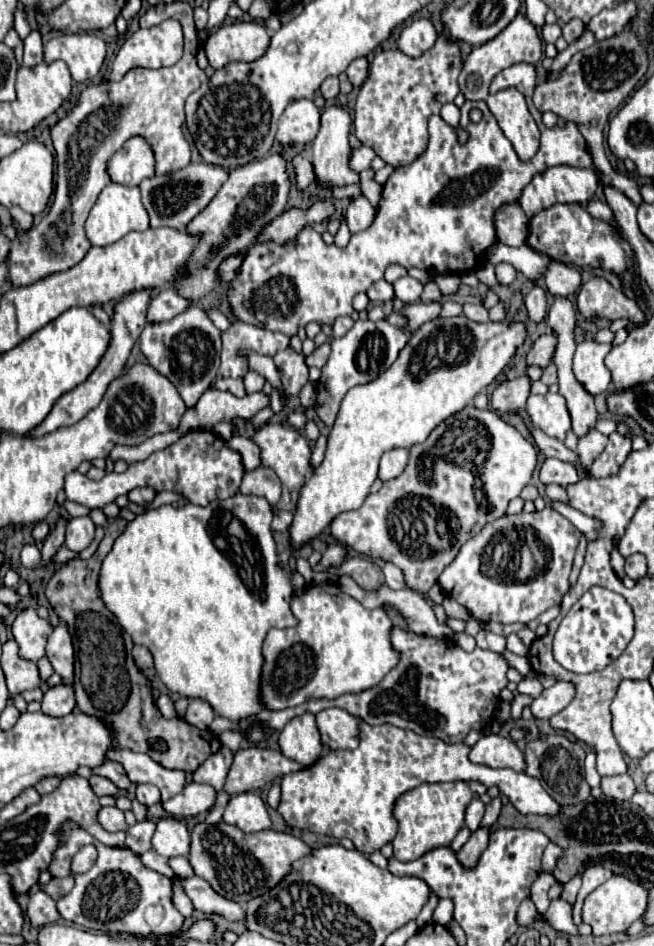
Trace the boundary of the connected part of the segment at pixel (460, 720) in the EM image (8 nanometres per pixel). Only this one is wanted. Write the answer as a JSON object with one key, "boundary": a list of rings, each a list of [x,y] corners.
{"boundary":[[[394,628],[392,646],[400,652],[400,662],[394,666],[384,680],[360,694],[346,694],[334,700],[308,700],[294,708],[284,708],[282,712],[264,710],[256,716],[262,724],[282,730],[288,720],[302,716],[306,712],[318,714],[324,708],[344,708],[350,714],[358,716],[366,724],[392,724],[404,730],[412,730],[420,736],[434,736],[446,744],[460,744],[470,730],[484,732],[492,722],[496,708],[500,704],[500,690],[508,684],[508,660],[504,654],[476,648],[464,652],[456,644],[444,648],[444,640],[418,636],[410,630]]]}

